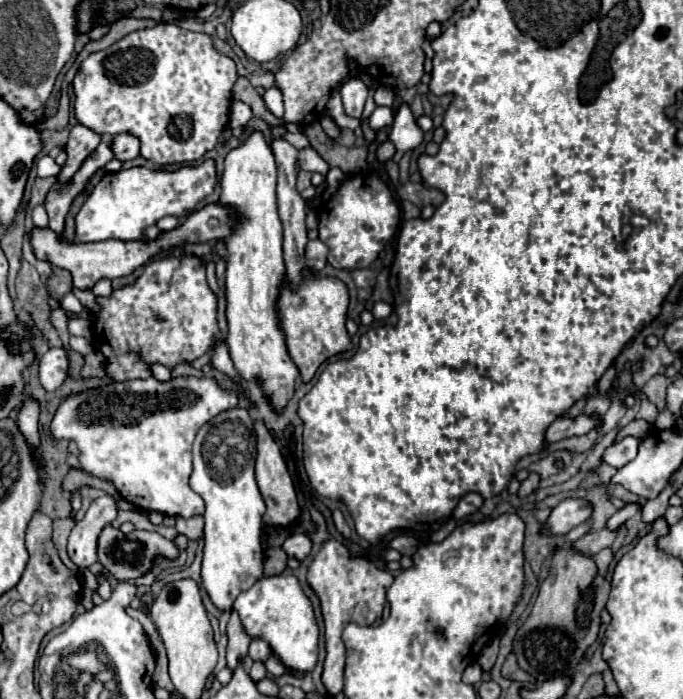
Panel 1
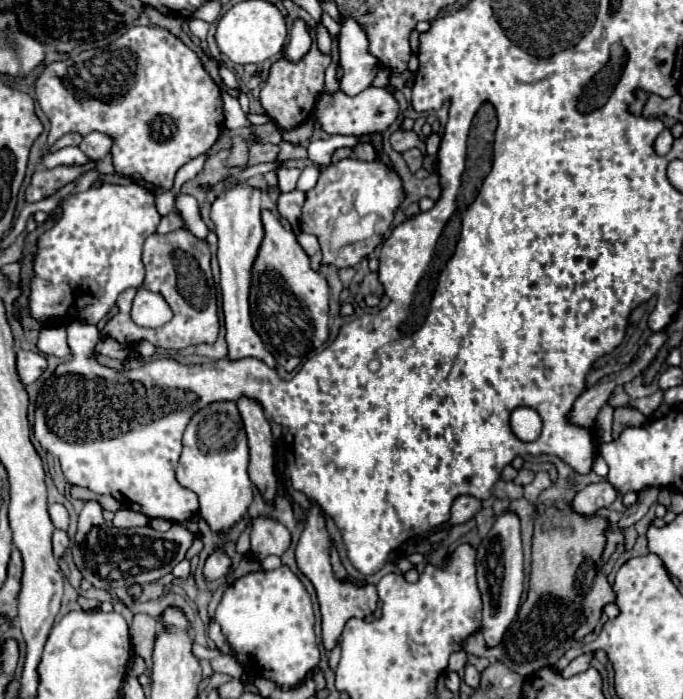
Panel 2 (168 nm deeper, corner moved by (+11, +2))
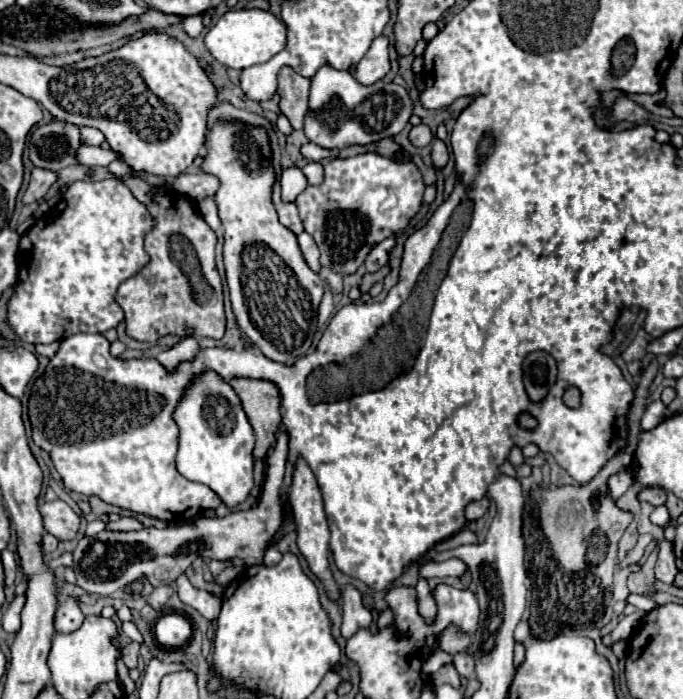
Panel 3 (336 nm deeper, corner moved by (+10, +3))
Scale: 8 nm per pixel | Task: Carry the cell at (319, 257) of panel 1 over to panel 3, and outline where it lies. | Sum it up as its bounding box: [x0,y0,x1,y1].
[297,232,319,272]

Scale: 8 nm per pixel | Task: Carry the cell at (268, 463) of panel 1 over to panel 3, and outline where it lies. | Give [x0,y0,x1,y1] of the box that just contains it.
[229,378,281,460]

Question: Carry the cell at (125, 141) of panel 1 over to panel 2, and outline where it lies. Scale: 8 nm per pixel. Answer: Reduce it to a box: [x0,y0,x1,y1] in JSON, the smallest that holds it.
[80,131,112,159]

